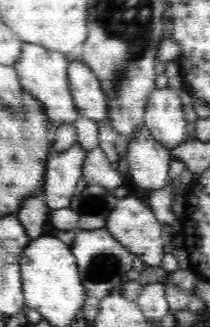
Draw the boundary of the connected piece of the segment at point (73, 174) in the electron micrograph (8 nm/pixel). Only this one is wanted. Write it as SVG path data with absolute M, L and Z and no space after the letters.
M79 142L62 152L51 152L45 163L46 181L43 196L49 209L60 210L70 207L75 186L83 178L83 163L88 151Z

